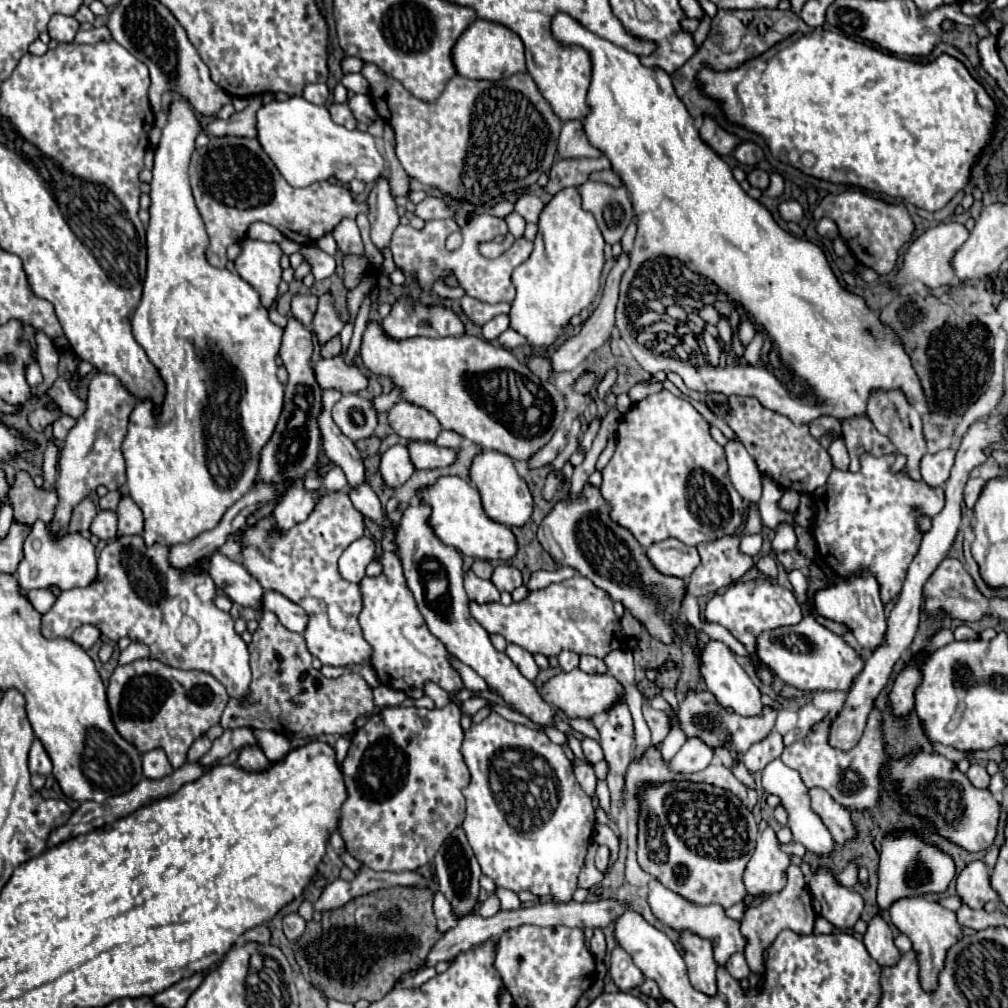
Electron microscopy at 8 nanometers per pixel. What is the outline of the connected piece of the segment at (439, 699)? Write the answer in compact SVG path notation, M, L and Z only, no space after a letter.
M425 684L425 694L431 696L431 699L435 702L436 708L442 708L448 704L451 699L448 701L448 694L437 684Z

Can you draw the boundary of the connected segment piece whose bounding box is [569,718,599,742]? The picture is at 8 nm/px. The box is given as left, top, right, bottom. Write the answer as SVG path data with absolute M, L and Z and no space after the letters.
M571 718L571 720L569 720L569 724L571 724L575 730L579 730L581 734L585 734L587 738L591 738L591 740L599 742L599 730L597 730L591 722L587 722L585 718Z

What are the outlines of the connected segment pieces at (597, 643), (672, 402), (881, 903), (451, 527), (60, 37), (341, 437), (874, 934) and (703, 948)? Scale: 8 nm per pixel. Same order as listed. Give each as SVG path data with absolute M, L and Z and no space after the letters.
M573 576L565 582L529 592L525 600L513 602L511 606L503 606L499 602L469 602L469 610L489 634L501 634L509 644L517 644L531 654L543 654L547 658L559 656L563 650L605 658L605 654L619 646L619 618L613 612L613 602L605 592L593 588L593 584L583 576Z
M667 390L649 394L641 402L633 404L623 416L617 430L615 454L603 468L601 494L613 506L613 520L629 528L643 548L665 538L677 538L687 546L697 546L701 542L733 536L741 530L747 504L731 484L725 450L713 440L709 428L709 422L685 398Z
M917 828L891 830L881 842L881 862L879 862L879 886L877 886L877 906L881 912L901 898L919 898L925 894L943 894L955 876L953 858L927 842Z
M459 476L439 478L431 488L423 490L419 498L427 502L433 510L429 524L435 530L437 538L457 548L461 554L471 558L483 558L483 560L511 560L517 554L517 540L511 528L491 520L481 506L477 488L461 480Z
M55 14L49 22L49 36L57 42L73 42L77 30L79 30L79 22L73 16Z
M323 390L321 392L321 412L319 412L319 432L321 432L321 450L329 460L333 460L347 476L347 482L351 486L357 486L365 482L365 468L361 454L353 446L353 442L335 426L331 418L333 404L341 398L341 392L337 390Z
M881 912L869 922L867 932L863 936L865 948L871 954L873 960L877 960L879 966L895 966L901 958L901 952L893 944L893 934Z
M683 930L679 934L679 946L683 948L683 958L689 970L691 984L705 994L713 994L717 990L715 988L717 962L713 958L711 942L689 930Z

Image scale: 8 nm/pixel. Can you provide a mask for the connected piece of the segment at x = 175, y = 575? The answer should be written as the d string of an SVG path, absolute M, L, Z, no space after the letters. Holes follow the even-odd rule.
M139 534L133 536L117 536L117 540L109 542L101 554L99 554L99 574L97 578L85 586L85 588L71 588L57 596L55 604L49 612L41 616L41 634L49 640L53 638L69 638L81 624L91 624L101 630L109 640L117 642L121 636L129 636L131 642L143 642L149 646L149 658L159 660L167 666L179 668L179 670L203 670L211 674L215 680L219 680L229 696L243 698L249 692L249 652L247 644L241 640L241 636L235 632L233 616L229 612L223 612L215 606L217 588L211 580L211 576L201 570L199 574L193 574L191 570L203 568L201 560L195 560L187 568L179 570L169 562L169 546L153 544L147 546ZM183 618L191 618L197 624L197 634L191 640L179 638L179 626Z

